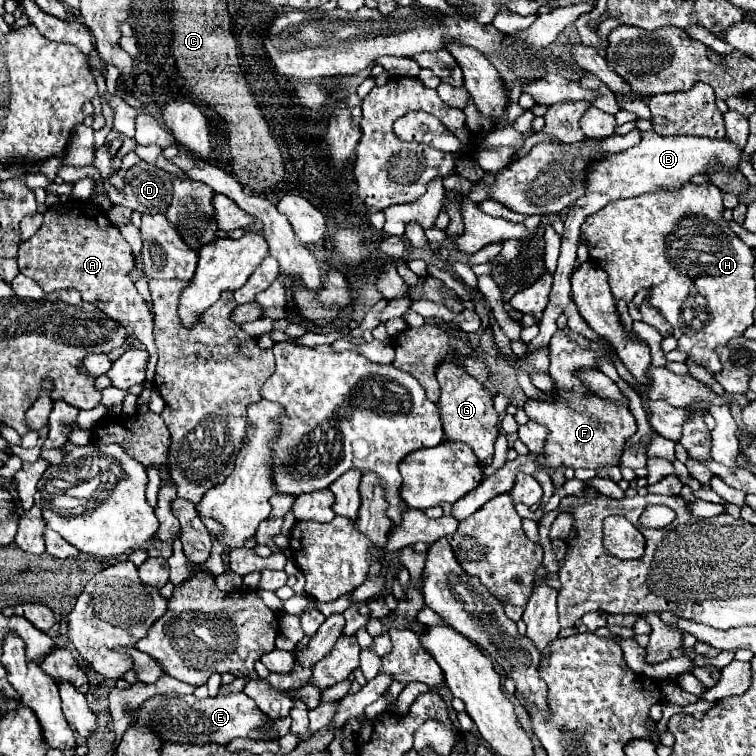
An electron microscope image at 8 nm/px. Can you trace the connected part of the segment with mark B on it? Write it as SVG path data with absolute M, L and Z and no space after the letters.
M654 129L642 131L642 139L638 145L622 151L622 153L606 153L602 159L594 159L588 165L586 171L586 195L574 203L574 207L568 209L566 221L564 221L564 235L562 235L562 251L558 259L558 269L554 273L554 283L550 291L550 303L542 315L540 333L536 339L532 339L526 347L526 353L532 353L546 343L550 343L552 335L556 333L556 319L564 313L566 305L570 303L570 275L576 261L576 247L580 237L580 225L584 223L586 215L592 215L594 211L602 209L610 201L626 199L626 197L638 197L648 191L660 191L670 189L676 191L682 183L690 181L692 175L704 173L708 163L720 163L724 169L738 169L742 151L738 145L734 145L728 139L708 139L708 137L662 137Z

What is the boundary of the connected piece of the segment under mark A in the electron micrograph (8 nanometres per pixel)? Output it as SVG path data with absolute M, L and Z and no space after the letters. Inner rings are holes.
M72 199L68 203L50 207L44 215L42 227L18 249L18 269L22 275L28 275L36 283L40 283L46 293L68 287L80 291L84 301L94 303L108 317L128 327L132 337L136 337L148 351L146 381L154 379L158 359L152 333L154 323L146 301L128 277L130 269L134 269L132 249L98 205L88 199Z

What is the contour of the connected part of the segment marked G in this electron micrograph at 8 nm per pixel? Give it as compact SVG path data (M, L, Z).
M444 359L436 371L436 377L442 387L438 401L444 433L448 441L462 441L470 445L480 463L486 463L494 455L494 441L500 435L500 415L494 409L494 395L482 387L474 377L466 373L462 365L454 359Z

